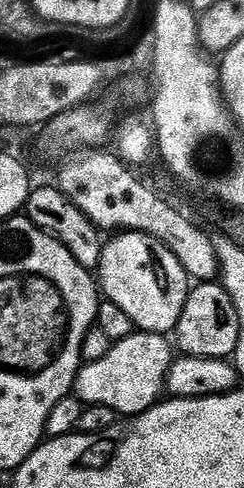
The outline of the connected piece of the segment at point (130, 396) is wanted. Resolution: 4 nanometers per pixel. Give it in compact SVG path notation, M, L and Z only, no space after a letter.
M135 331L128 339L111 344L104 359L83 364L73 392L83 406L103 405L123 418L137 417L157 405L166 388L166 376L176 353L161 333Z

